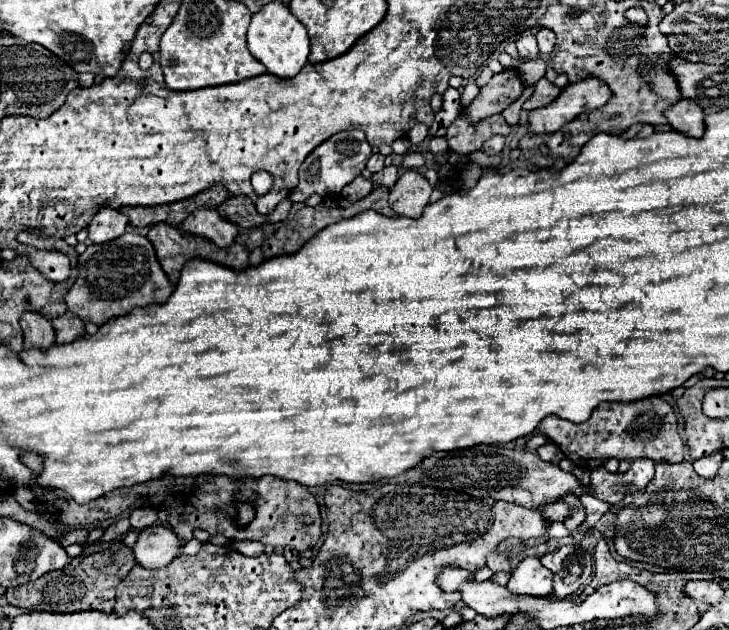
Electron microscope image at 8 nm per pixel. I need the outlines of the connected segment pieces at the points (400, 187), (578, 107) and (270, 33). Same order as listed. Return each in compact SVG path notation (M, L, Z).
M410 169L390 189L388 203L392 205L396 215L418 219L422 215L424 207L428 205L430 195L432 195L432 187L426 181L426 177L422 177L418 171Z
M586 77L578 83L562 89L560 97L550 105L530 111L528 115L528 131L536 135L556 133L562 125L576 119L580 113L600 109L608 103L612 91L598 77Z
M272 1L252 17L252 23L248 27L248 49L270 75L290 79L296 77L300 69L308 63L310 37L304 25L290 13L286 5L282 5L280 1Z

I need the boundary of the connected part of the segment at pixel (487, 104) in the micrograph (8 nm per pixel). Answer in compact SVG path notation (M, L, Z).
M508 69L490 79L478 93L478 97L464 109L468 119L476 125L480 119L502 113L512 101L516 101L524 91L518 71Z

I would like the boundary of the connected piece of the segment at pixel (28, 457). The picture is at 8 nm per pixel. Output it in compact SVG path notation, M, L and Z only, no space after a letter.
M22 453L22 463L32 471L34 477L42 471L42 455L38 453Z

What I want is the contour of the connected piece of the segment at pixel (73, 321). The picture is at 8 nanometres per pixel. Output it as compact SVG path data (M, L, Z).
M72 313L52 319L52 327L56 331L56 343L72 343L84 335L84 321L74 317Z

